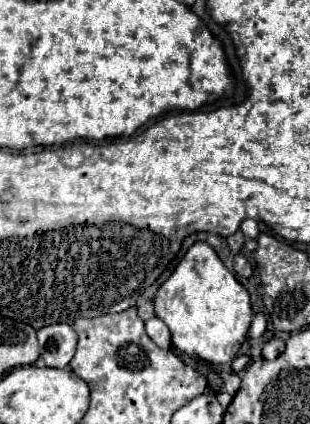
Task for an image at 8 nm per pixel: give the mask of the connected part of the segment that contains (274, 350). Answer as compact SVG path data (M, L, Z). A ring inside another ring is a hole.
M273 337L271 341L265 343L265 347L263 347L263 357L265 357L265 359L277 359L283 351L285 351L285 341L279 339L279 337Z

